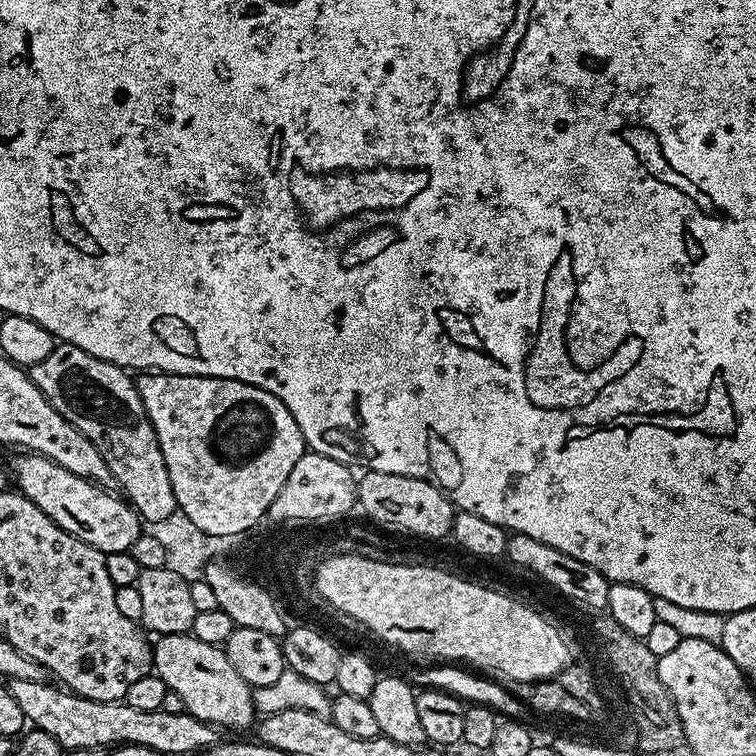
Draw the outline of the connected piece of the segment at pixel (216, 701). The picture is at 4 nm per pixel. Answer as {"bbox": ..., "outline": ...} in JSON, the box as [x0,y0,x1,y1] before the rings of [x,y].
{"bbox":[154,634,257,729],"outline":[[[191,634],[179,636],[160,636],[154,644],[154,672],[166,682],[170,691],[176,691],[184,703],[184,711],[189,712],[207,724],[215,724],[217,729],[248,728],[257,719],[256,701],[253,689],[242,678],[238,678],[238,670],[230,666],[230,658],[226,658],[223,647],[206,642],[198,642]]]}

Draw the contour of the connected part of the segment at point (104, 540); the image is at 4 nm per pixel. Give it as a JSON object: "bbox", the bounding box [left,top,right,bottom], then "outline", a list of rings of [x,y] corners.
{"bbox":[14,454,142,553],"outline":[[[20,454],[16,460],[14,484],[23,496],[30,498],[30,502],[34,502],[34,506],[38,506],[38,510],[45,512],[62,530],[74,534],[74,538],[102,553],[127,552],[142,535],[142,521],[127,499],[115,500],[117,497],[113,493],[70,474],[70,470],[44,456]]]}

